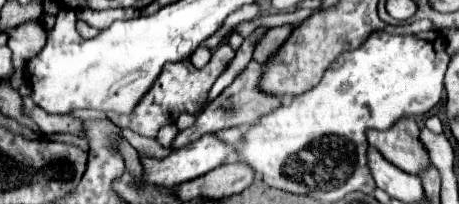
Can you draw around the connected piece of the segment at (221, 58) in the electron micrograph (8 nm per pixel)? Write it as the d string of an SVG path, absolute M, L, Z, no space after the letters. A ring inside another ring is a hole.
M222 43L202 69L196 69L188 59L182 63L166 63L162 75L158 77L158 83L154 83L154 87L150 89L150 95L146 95L146 99L142 99L142 103L138 103L138 107L130 115L108 113L110 121L118 127L128 127L144 137L154 139L158 129L166 123L174 123L182 111L188 111L192 115L202 111L200 107L204 107L204 103L208 101L208 93L214 81L218 79L218 75L224 71L226 63L230 63L232 57L234 57L234 49L228 43Z

